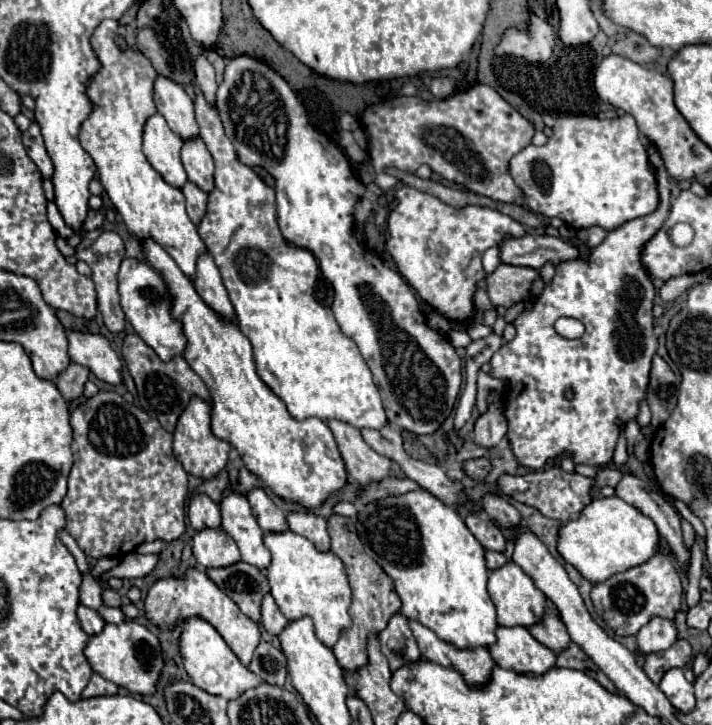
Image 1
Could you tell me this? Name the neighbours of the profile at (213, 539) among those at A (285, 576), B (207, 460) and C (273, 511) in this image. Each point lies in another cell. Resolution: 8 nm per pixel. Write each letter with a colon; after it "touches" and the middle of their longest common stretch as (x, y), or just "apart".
A: apart
B: apart
C: apart

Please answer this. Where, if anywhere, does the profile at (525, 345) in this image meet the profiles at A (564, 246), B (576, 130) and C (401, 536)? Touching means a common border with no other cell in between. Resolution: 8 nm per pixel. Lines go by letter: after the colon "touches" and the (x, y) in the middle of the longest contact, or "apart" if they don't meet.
A: touches (567, 261)
B: touches (656, 188)
C: apart

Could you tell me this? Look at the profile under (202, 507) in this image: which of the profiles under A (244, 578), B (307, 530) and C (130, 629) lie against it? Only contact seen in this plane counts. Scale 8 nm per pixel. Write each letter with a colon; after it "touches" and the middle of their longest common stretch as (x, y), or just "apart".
A: apart
B: apart
C: apart

